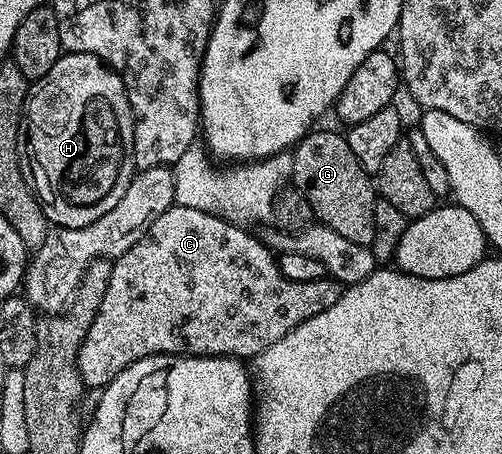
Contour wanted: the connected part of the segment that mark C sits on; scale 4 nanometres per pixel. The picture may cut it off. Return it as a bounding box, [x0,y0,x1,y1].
[77,204,344,390]

